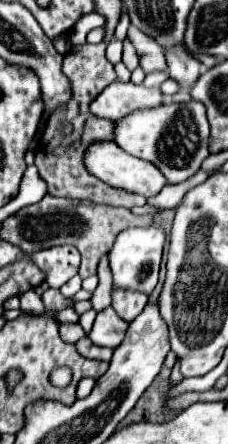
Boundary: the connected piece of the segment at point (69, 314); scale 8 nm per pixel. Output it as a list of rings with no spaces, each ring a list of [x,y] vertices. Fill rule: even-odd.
[[[66,307],[66,309],[58,311],[58,313],[46,311],[46,315],[50,315],[52,319],[56,319],[58,323],[78,323],[80,321],[80,315],[74,311],[74,307]]]

